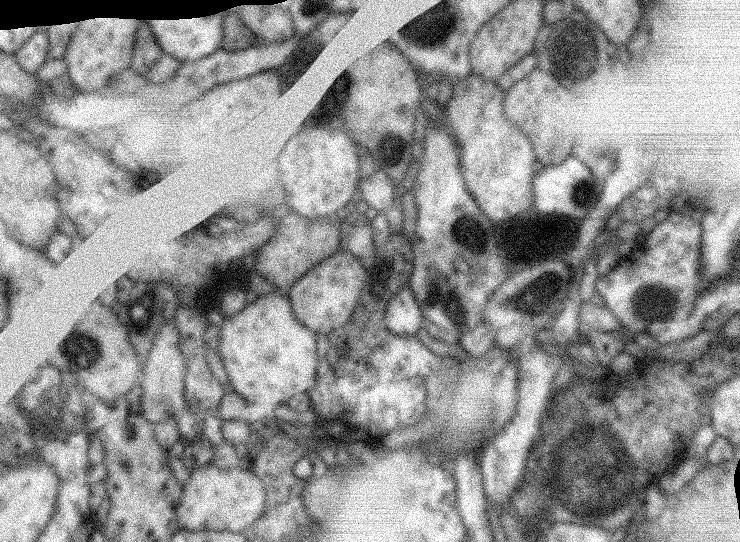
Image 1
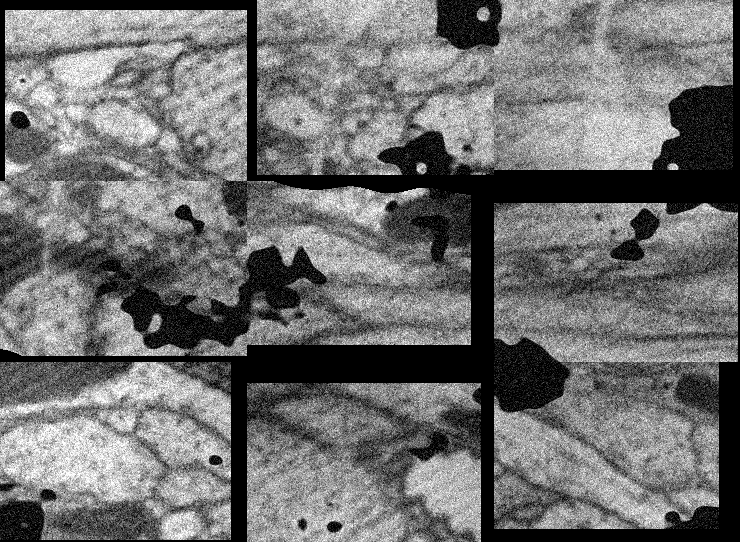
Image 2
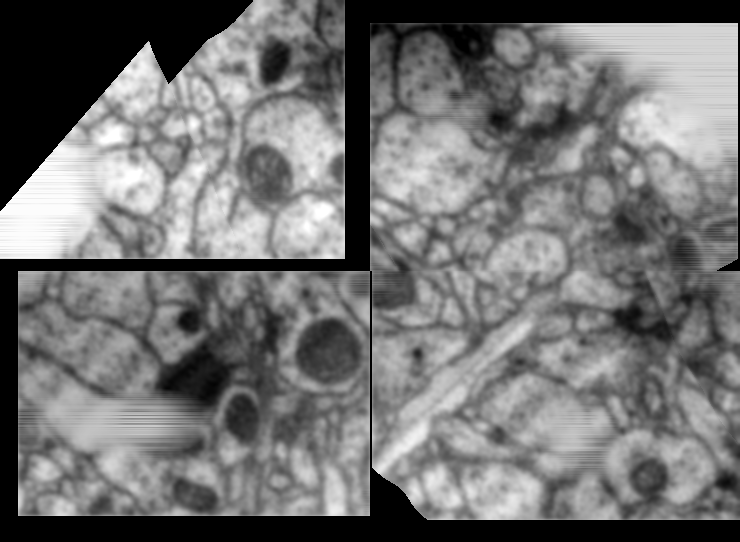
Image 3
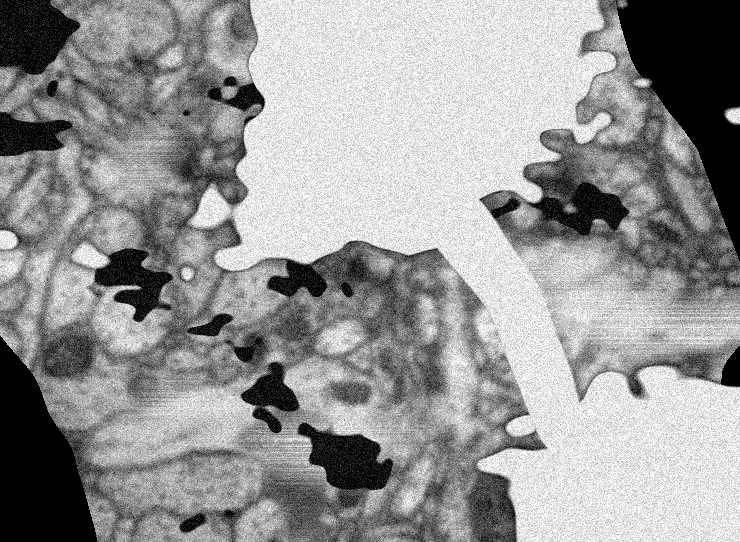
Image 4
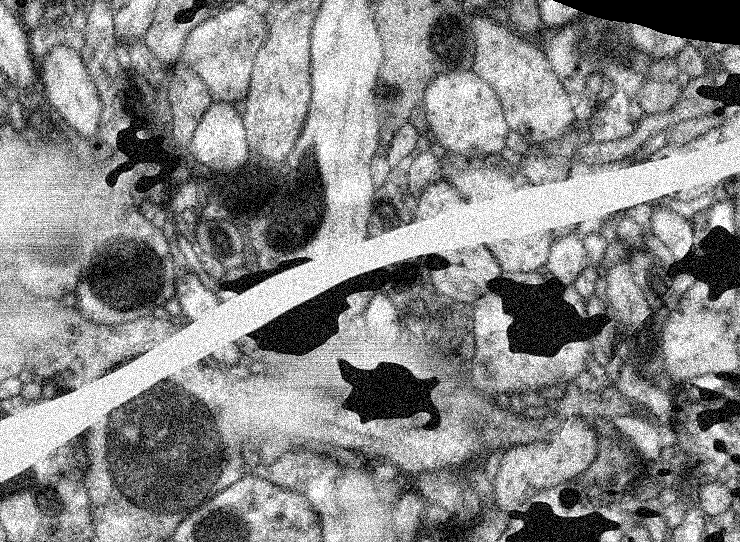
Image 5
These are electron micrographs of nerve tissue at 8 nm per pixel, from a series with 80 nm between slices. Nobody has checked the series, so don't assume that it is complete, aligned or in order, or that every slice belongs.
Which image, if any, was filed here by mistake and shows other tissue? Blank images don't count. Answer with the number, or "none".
2

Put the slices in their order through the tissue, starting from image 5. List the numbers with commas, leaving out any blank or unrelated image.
5, 4, 3, 1

